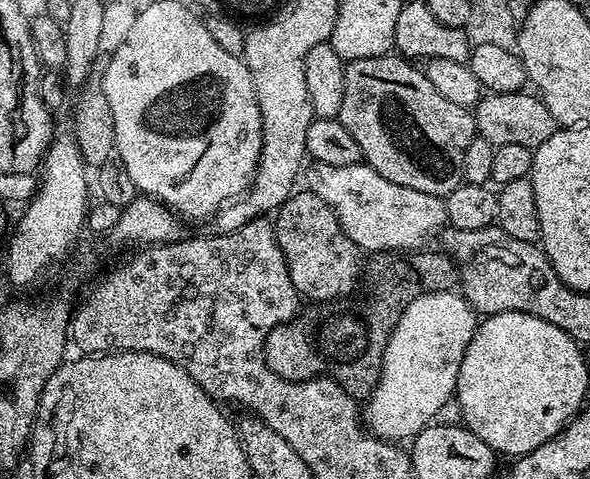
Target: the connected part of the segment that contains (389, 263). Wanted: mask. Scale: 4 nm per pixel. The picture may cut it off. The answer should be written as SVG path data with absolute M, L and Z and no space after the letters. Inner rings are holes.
M398 252L374 253L365 264L367 300L347 302L352 304L335 302L320 307L323 309L316 316L300 315L287 324L276 324L263 344L263 361L269 370L283 380L325 376L340 384L356 402L366 401L377 386L385 346L405 306L422 292L450 292L459 284L459 269L454 260L426 252L412 255L412 260L410 255Z

